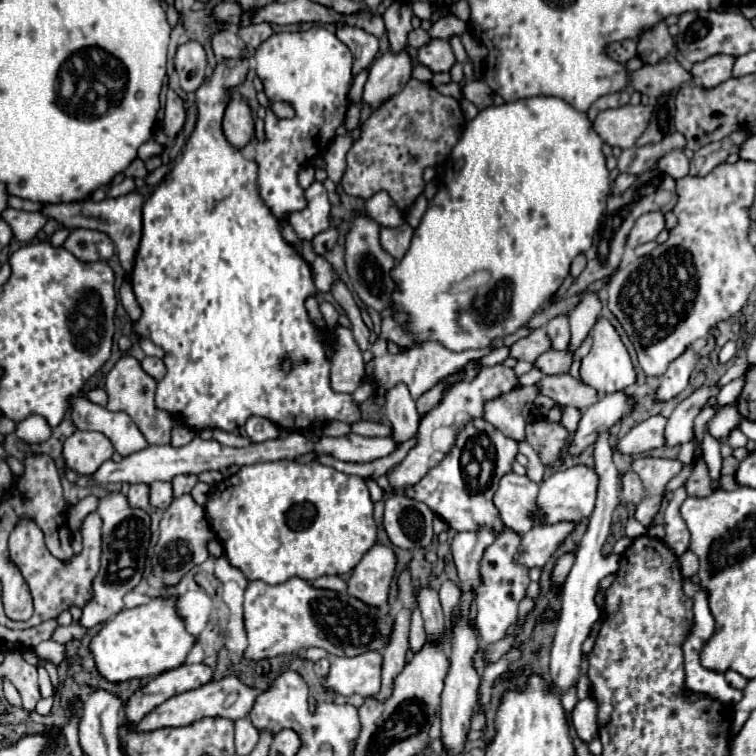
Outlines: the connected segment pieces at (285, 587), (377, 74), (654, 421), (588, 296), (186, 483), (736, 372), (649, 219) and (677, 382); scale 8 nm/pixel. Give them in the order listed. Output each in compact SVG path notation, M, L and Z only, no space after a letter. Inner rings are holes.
M298 577L274 587L262 581L250 581L244 593L244 619L248 635L244 657L248 661L292 655L306 647L322 647L336 657L356 657L366 651L382 651L392 633L388 611L370 607L356 597L348 599L348 593L314 589Z
M402 49L400 53L384 53L370 65L370 75L364 87L362 101L370 107L380 107L384 99L396 95L412 77L412 59Z
M656 415L638 423L630 433L626 433L614 447L614 453L622 455L640 455L650 449L664 445L664 425L666 419Z
M586 291L580 297L580 301L574 307L574 311L570 311L570 315L568 315L568 319L570 319L570 333L572 333L570 347L568 347L570 353L578 351L578 347L584 343L584 339L592 331L596 319L600 317L600 309L602 309L602 303L600 303L598 293Z
M178 475L172 479L172 487L174 487L174 497L180 497L188 491L192 491L192 487L196 485L196 475Z
M740 355L740 357L736 357L734 359L734 363L732 363L732 367L726 371L726 375L718 381L718 389L722 389L726 383L730 383L730 381L734 381L734 379L740 379L744 373L746 373L746 369L748 369L748 357L746 355Z
M644 213L634 229L630 231L630 237L628 237L628 247L638 247L646 241L654 241L658 237L658 233L664 229L666 225L666 219L664 219L664 213Z
M688 347L678 359L668 365L668 371L660 377L660 385L656 389L656 401L672 401L678 393L688 387L690 373L698 361L698 355L692 347Z

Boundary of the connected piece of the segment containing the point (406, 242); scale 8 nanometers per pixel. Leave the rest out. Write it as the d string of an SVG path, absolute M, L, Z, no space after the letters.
M404 223L396 229L388 229L388 227L382 227L380 229L380 245L382 249L386 249L396 261L400 261L404 257L404 253L408 251L410 247L410 241L412 241L412 233L414 229Z

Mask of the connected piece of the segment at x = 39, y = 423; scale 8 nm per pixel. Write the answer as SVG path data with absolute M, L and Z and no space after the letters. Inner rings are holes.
M32 415L32 417L28 417L16 425L16 435L20 439L24 439L26 443L42 443L50 437L50 433L52 433L52 429L38 415Z

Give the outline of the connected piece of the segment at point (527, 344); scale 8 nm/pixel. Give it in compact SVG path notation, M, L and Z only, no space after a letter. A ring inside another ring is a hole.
M534 329L534 331L530 331L528 337L516 341L510 347L510 357L518 359L518 361L530 361L532 363L536 357L540 357L548 349L550 349L550 341L546 337L546 331Z

